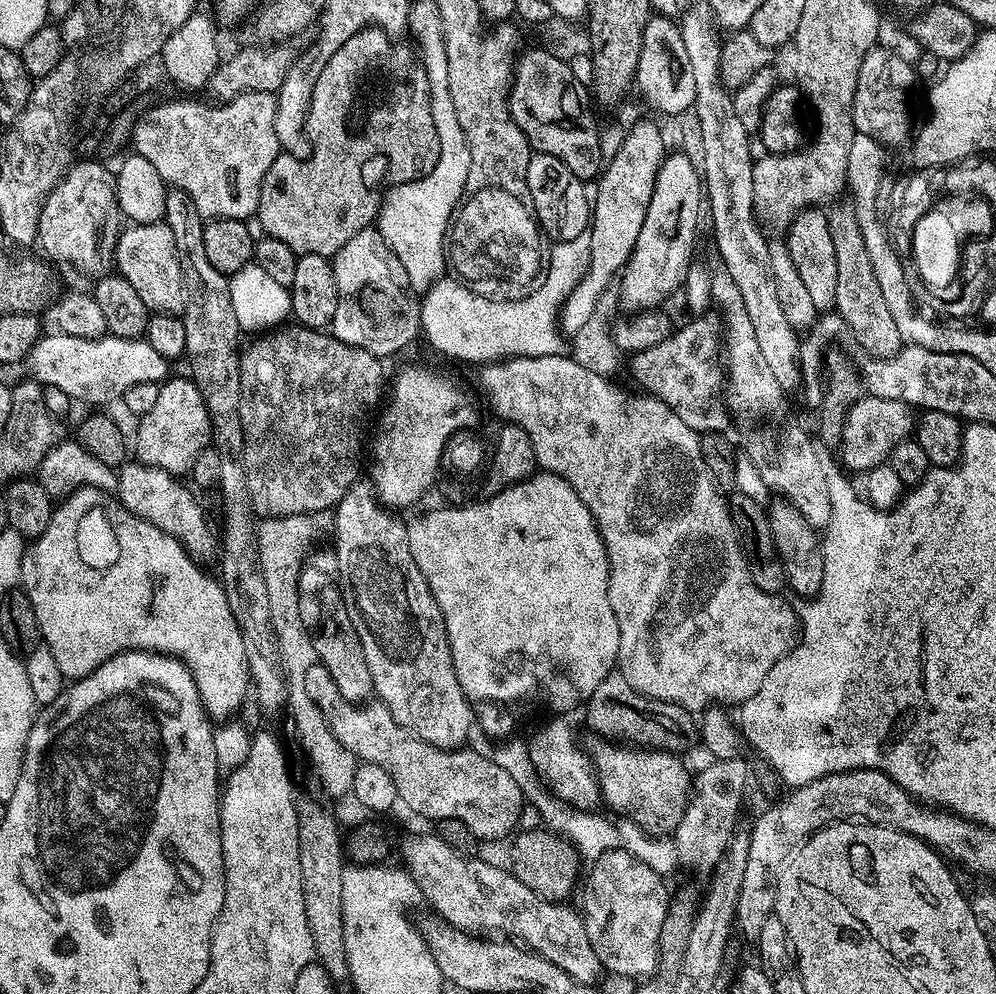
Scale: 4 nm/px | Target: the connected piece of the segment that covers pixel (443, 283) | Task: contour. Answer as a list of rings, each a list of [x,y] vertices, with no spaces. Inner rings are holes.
[[[585,234],[553,243],[542,286],[521,300],[491,300],[474,294],[455,278],[437,280],[422,296],[420,326],[423,339],[428,339],[429,346],[444,356],[473,360],[480,365],[518,356],[565,355],[566,336],[558,323],[560,311],[567,296],[587,274],[591,264],[590,240]]]

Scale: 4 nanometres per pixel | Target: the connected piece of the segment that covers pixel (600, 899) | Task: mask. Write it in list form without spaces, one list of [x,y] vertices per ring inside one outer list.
[[[611,848],[608,852],[603,852],[595,860],[591,861],[588,872],[588,881],[584,884],[584,908],[582,915],[584,917],[584,929],[590,938],[590,946],[596,951],[596,959],[602,965],[605,964],[612,972],[617,972],[620,976],[640,976],[636,978],[647,978],[651,976],[652,971],[656,968],[656,951],[658,950],[658,933],[662,931],[662,918],[666,918],[666,910],[670,899],[670,888],[667,888],[665,877],[659,876],[646,862],[634,858],[634,854],[623,852],[617,848]]]

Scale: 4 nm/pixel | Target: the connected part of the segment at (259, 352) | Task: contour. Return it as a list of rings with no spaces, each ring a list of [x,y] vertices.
[[[301,327],[300,332],[280,332],[284,330],[276,330],[271,334],[261,335],[252,345],[245,347],[240,354],[240,417],[242,418],[242,434],[244,435],[244,469],[246,470],[246,482],[248,483],[248,489],[250,490],[250,498],[252,499],[252,510],[256,513],[257,517],[264,518],[264,516],[269,516],[272,522],[279,521],[281,516],[302,516],[307,517],[309,514],[316,514],[312,512],[324,512],[327,510],[335,509],[336,505],[339,504],[340,499],[347,494],[347,492],[352,489],[353,484],[357,483],[358,468],[360,466],[360,442],[362,440],[362,426],[364,424],[364,419],[371,414],[372,411],[375,413],[377,411],[378,405],[381,403],[380,391],[384,388],[384,368],[380,363],[382,363],[381,357],[370,354],[366,350],[361,348],[355,348],[350,346],[346,342],[342,342],[337,336],[329,334],[324,330],[313,330],[310,328]]]

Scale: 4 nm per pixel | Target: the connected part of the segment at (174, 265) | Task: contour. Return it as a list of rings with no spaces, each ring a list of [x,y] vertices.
[[[132,224],[119,233],[115,241],[115,267],[119,275],[125,276],[138,290],[138,298],[147,306],[149,313],[183,313],[184,310],[184,275],[170,226],[158,224]]]

